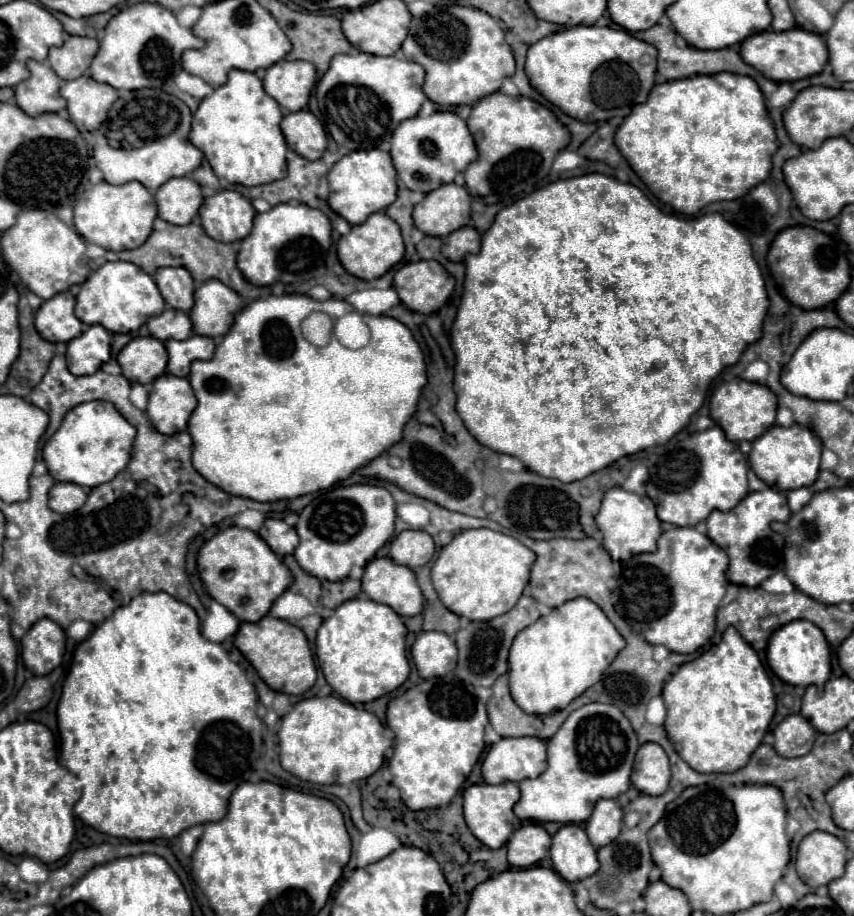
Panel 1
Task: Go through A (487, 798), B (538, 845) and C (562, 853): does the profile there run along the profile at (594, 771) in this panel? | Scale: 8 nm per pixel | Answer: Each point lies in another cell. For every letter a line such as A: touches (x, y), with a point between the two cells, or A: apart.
A: touches (517, 802)
B: touches (532, 821)
C: touches (573, 823)

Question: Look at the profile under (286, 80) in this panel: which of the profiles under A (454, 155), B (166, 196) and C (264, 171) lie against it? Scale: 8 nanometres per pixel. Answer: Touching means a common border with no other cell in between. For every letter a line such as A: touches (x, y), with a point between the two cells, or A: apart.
A: apart
B: apart
C: touches (272, 97)

